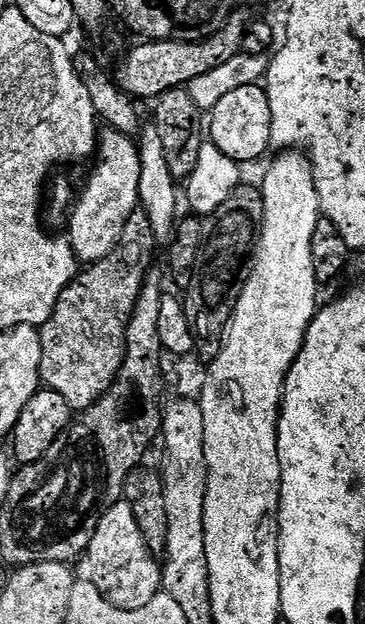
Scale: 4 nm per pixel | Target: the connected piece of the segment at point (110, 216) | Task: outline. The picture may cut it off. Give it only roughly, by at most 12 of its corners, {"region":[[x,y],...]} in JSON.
{"region":[[105,127],[66,220],[81,265],[106,258],[140,203],[140,149]]}

